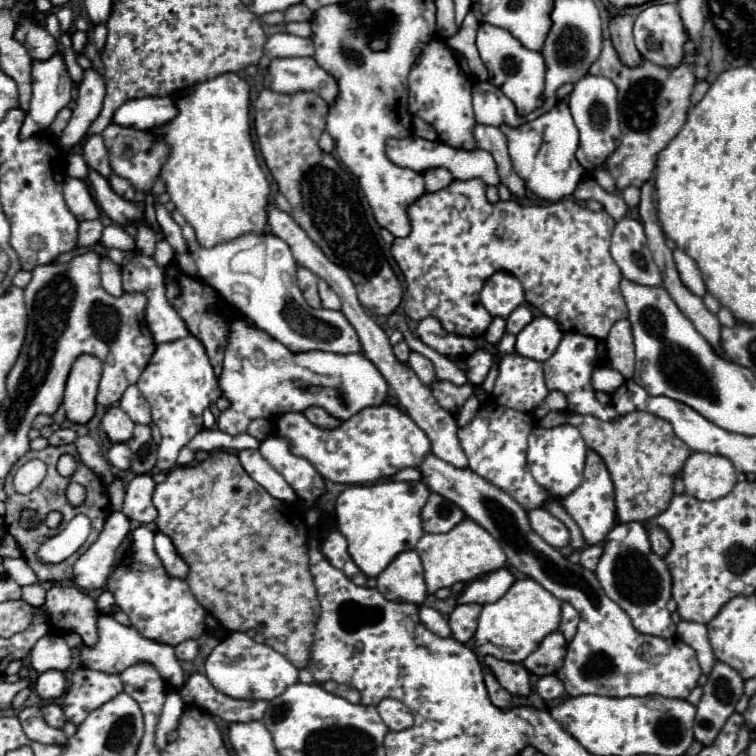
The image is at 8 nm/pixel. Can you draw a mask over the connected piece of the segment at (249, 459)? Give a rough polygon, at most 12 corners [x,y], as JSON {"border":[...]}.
{"border":[[240,450],[242,468],[270,496],[296,504],[298,496],[258,450]]}

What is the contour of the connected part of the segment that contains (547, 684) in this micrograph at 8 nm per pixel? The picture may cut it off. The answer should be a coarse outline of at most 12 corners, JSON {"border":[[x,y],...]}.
{"border":[[542,676],[536,690],[546,702],[564,696],[558,678]]}

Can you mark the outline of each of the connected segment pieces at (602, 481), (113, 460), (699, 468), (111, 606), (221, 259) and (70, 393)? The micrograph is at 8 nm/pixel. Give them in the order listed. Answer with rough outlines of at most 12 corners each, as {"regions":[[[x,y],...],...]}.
{"regions":[[[594,450],[562,506],[588,546],[616,522],[612,478]],[[114,444],[108,452],[112,466],[130,468],[128,444]],[[694,452],[682,468],[686,494],[710,502],[734,488],[724,456]],[[104,590],[98,596],[102,614],[114,614],[118,610],[112,592]],[[174,210],[200,278],[290,350],[360,352],[340,310],[312,308],[274,234],[214,248]],[[100,358],[74,360],[62,402],[72,422],[94,416]]]}

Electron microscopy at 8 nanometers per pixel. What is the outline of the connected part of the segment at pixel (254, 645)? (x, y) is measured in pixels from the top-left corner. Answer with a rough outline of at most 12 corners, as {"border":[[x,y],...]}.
{"border":[[230,632],[206,658],[216,690],[272,700],[298,668],[246,632]]}

